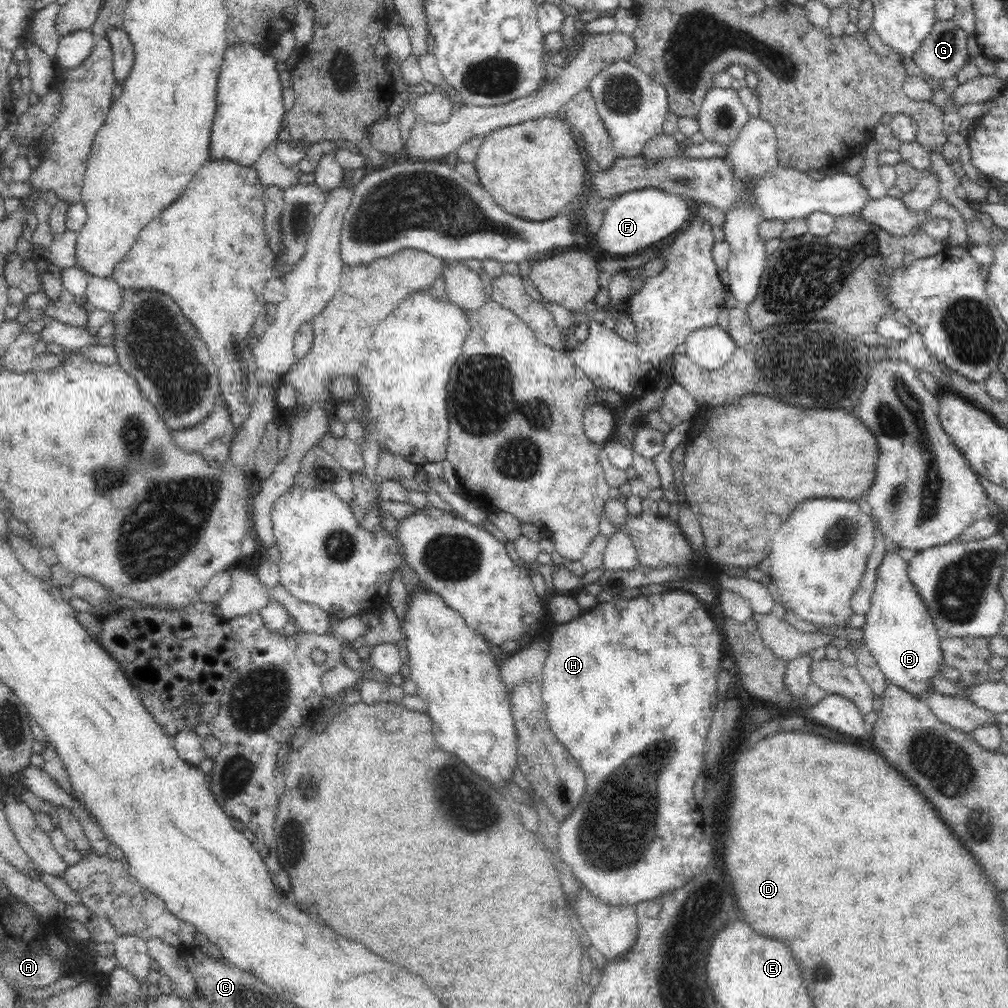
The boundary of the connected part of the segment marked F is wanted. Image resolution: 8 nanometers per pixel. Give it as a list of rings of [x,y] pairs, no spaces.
[[[654,187],[632,190],[612,199],[596,234],[597,242],[602,250],[610,254],[630,254],[646,250],[658,242],[670,241],[691,219],[690,208],[684,196]]]

